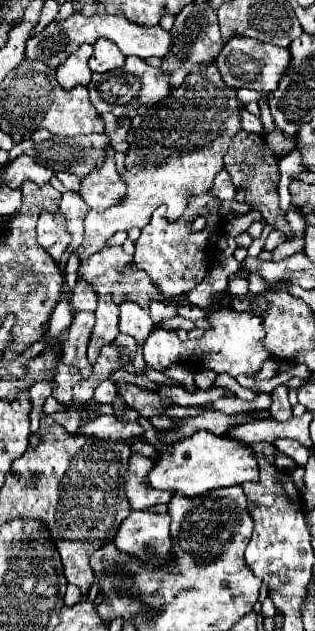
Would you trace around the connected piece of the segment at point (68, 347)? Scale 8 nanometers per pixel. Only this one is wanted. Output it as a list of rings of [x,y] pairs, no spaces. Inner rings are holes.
[[[78,312],[62,340],[62,362],[76,366],[82,376],[92,372],[92,365],[86,360],[86,346],[94,326],[94,312]]]

